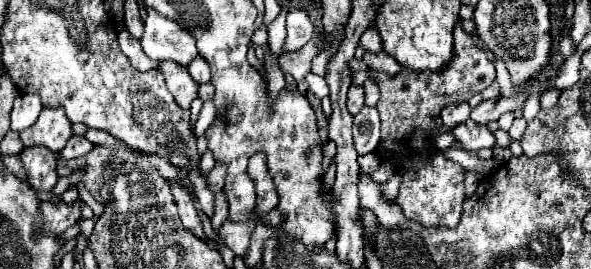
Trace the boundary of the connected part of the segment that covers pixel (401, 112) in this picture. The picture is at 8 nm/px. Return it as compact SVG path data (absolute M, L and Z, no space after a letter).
M460 23L454 29L454 53L456 57L448 69L442 69L440 73L402 69L400 77L384 77L382 73L368 71L368 75L380 87L380 99L376 107L382 119L382 139L376 153L392 163L394 159L396 163L402 159L400 171L404 173L404 179L396 203L402 207L404 215L414 221L422 221L422 225L428 227L456 225L456 221L460 221L462 201L466 199L464 169L458 163L444 159L444 155L430 145L430 131L436 129L434 117L440 115L446 105L468 101L472 95L484 91L496 77L494 63L474 43L472 35L460 27Z

